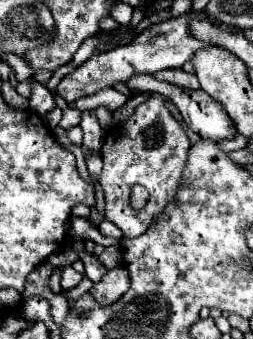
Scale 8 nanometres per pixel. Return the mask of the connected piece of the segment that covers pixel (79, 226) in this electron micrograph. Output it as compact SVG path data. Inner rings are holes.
M72 217L70 223L68 223L68 233L72 237L80 237L80 239L92 239L94 243L100 243L104 247L108 245L120 245L120 239L112 239L112 237L104 237L100 235L100 231L96 227L90 225L88 219L78 219L78 217Z

